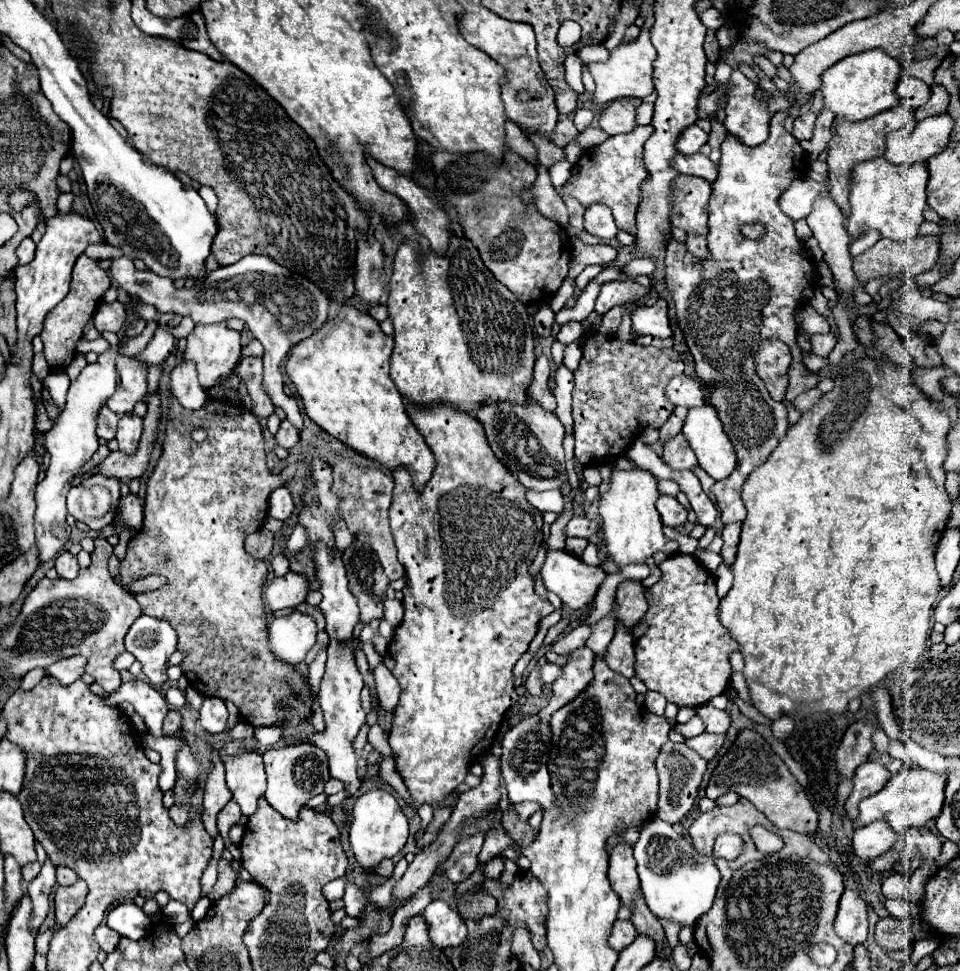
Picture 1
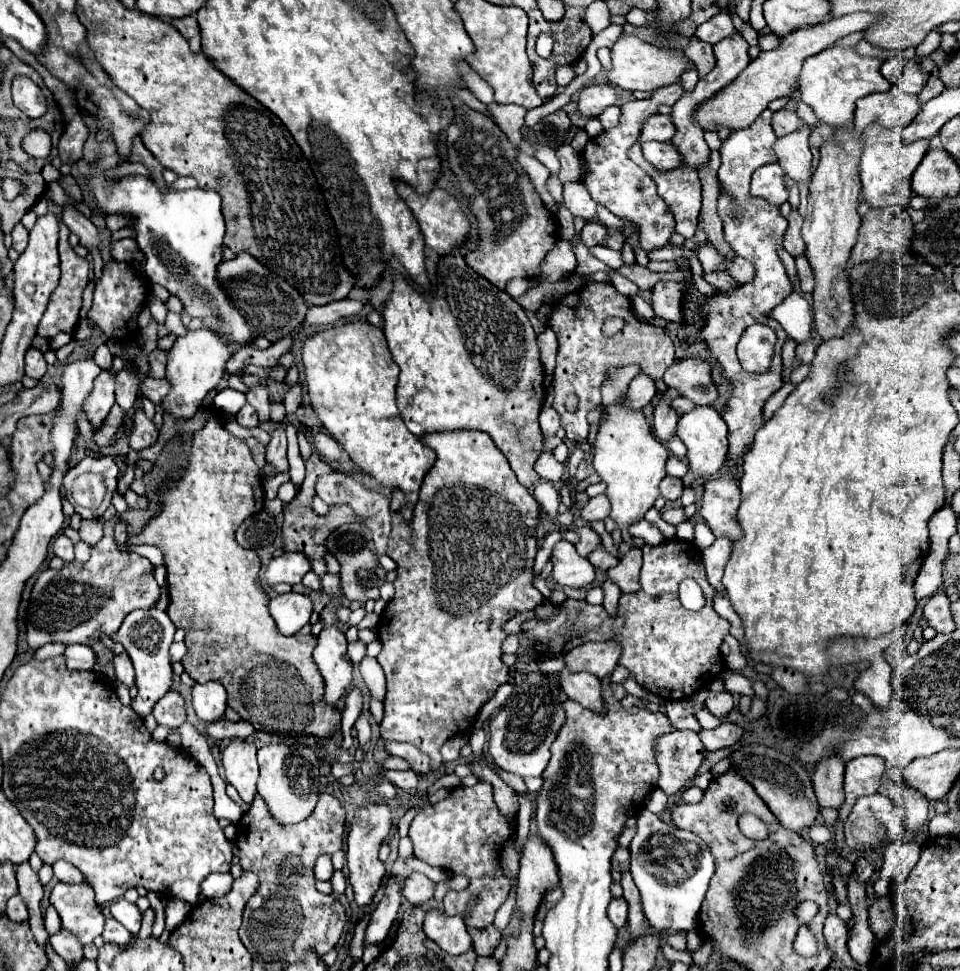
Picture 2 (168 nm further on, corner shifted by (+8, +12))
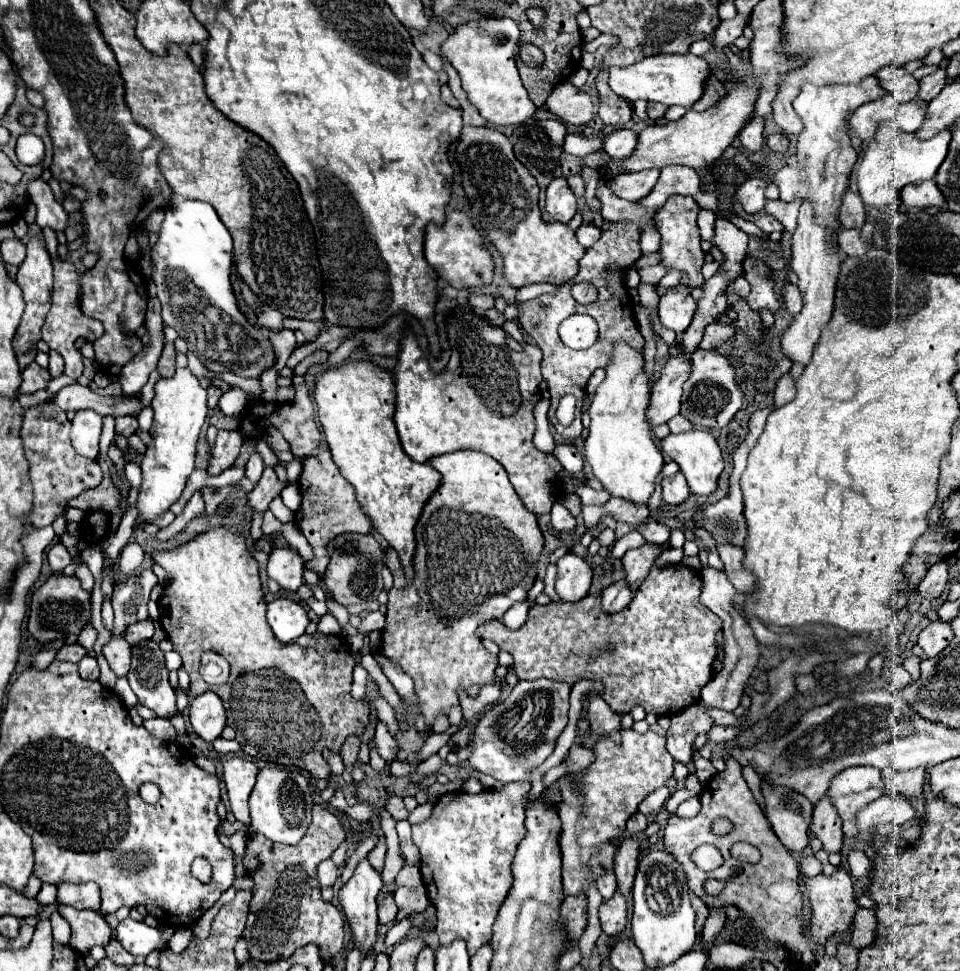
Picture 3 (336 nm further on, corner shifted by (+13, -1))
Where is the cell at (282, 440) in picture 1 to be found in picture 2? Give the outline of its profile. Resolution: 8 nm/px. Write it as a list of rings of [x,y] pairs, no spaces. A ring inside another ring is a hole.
[[[278,425],[270,433],[270,443],[266,447],[266,459],[276,467],[278,473],[288,471],[288,461],[286,461],[286,431],[282,425]]]

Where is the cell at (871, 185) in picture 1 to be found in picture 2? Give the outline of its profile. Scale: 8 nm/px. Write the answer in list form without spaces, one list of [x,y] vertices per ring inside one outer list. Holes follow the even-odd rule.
[[[868,127],[862,135],[862,161],[860,161],[860,177],[862,177],[862,199],[872,207],[872,209],[882,209],[882,207],[902,207],[906,209],[912,199],[912,173],[922,161],[924,153],[930,147],[930,141],[914,141],[914,143],[894,143],[892,133],[882,127]]]

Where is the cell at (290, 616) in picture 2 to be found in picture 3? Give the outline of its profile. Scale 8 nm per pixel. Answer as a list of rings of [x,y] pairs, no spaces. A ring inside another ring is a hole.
[[[275,598],[267,608],[267,622],[279,642],[295,642],[309,624],[307,610],[291,598]]]

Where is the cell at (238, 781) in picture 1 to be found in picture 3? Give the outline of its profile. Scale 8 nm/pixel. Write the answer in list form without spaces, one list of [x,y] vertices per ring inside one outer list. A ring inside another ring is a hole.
[[[239,756],[223,764],[223,780],[225,780],[229,802],[231,802],[231,812],[243,826],[249,826],[249,820],[251,820],[247,800],[255,786],[257,772],[259,768],[253,762],[243,760]]]

